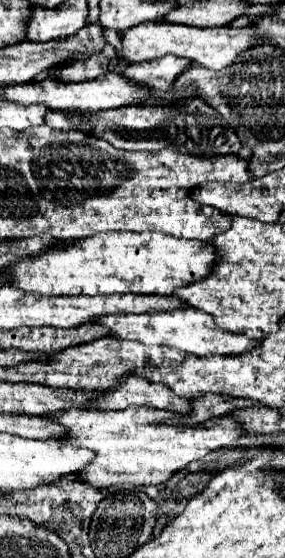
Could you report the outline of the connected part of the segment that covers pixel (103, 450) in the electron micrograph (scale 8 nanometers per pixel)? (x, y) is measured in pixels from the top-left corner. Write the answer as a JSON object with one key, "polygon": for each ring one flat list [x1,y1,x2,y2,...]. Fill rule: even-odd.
{"polygon":[[127,407,123,411,67,409,41,417,65,427,65,435,57,439,59,443,69,443,75,447,87,447,95,451,95,457,85,467,85,471,77,473,77,481,97,489,123,483,131,485,165,483,175,471,185,469,191,461,205,457,213,449,229,445,239,435,243,435,241,429,237,427,237,421,229,417,223,417,221,421,217,421,215,417,199,425,185,425,179,421,179,413,157,411,151,407]]}

